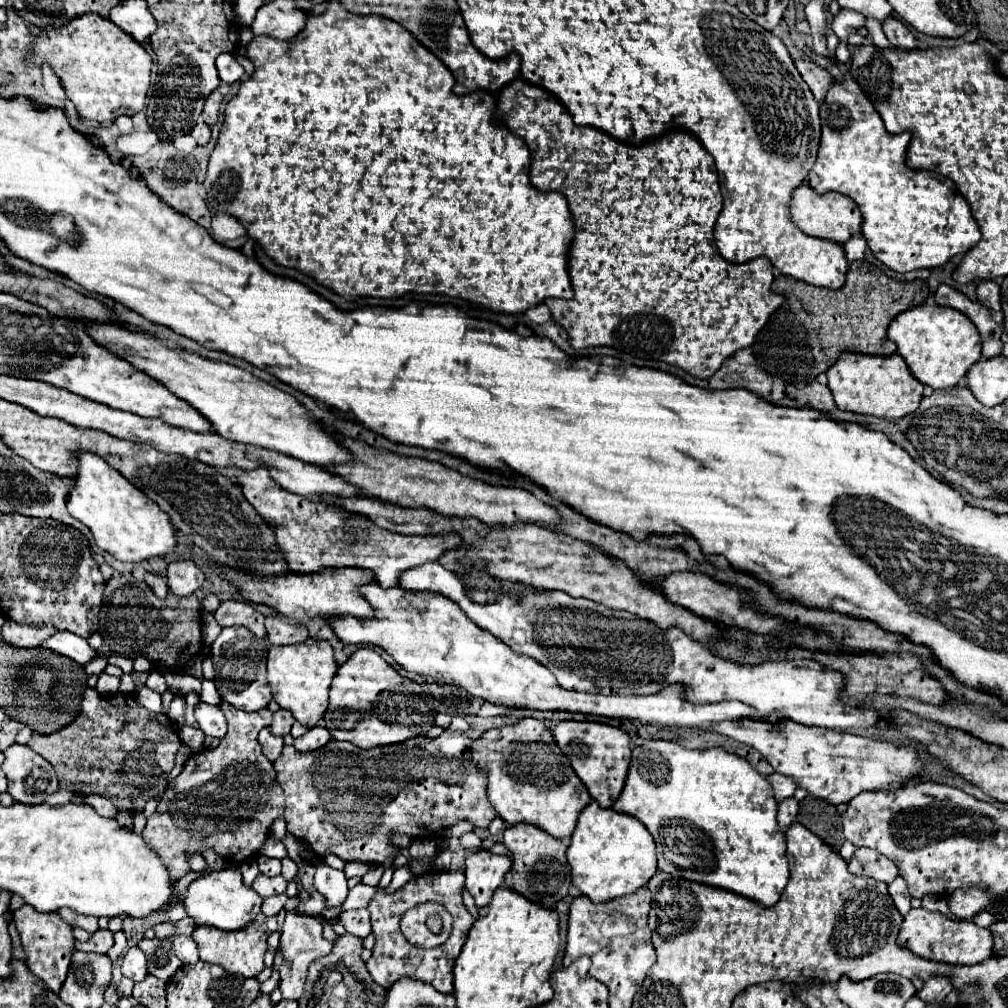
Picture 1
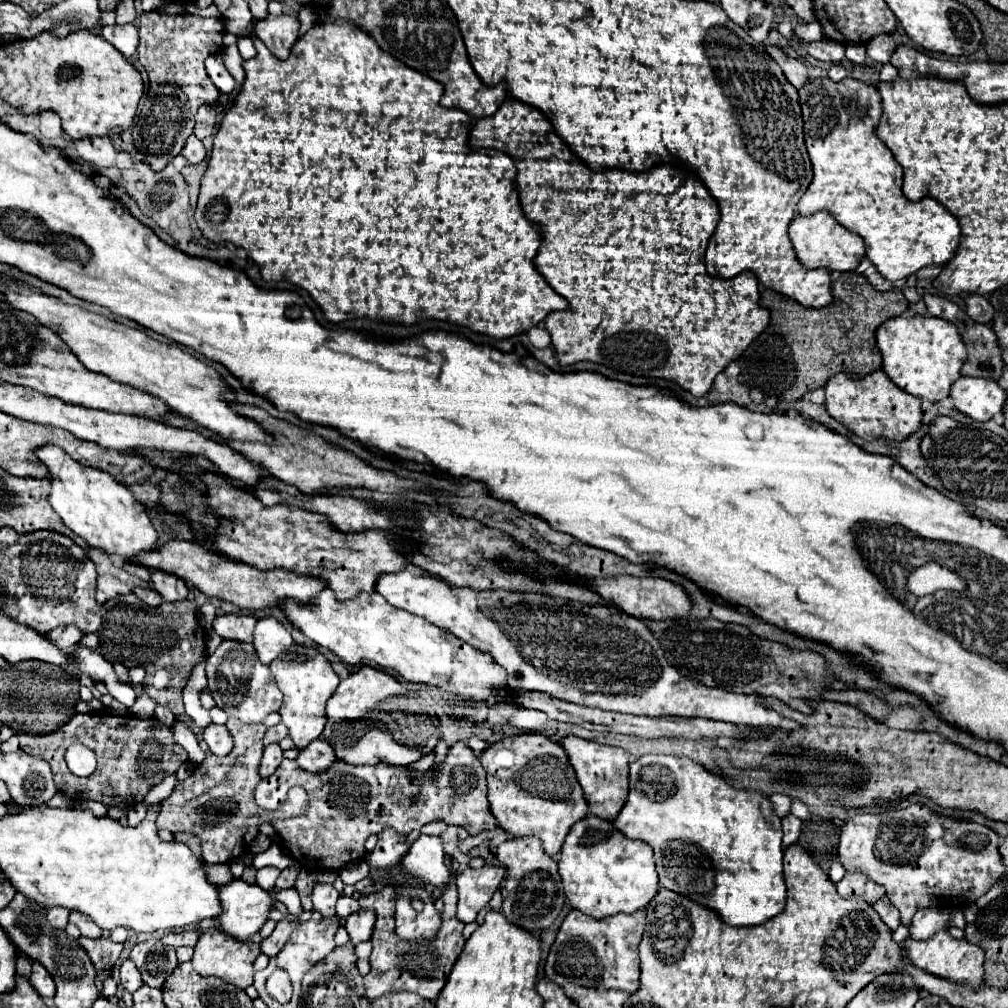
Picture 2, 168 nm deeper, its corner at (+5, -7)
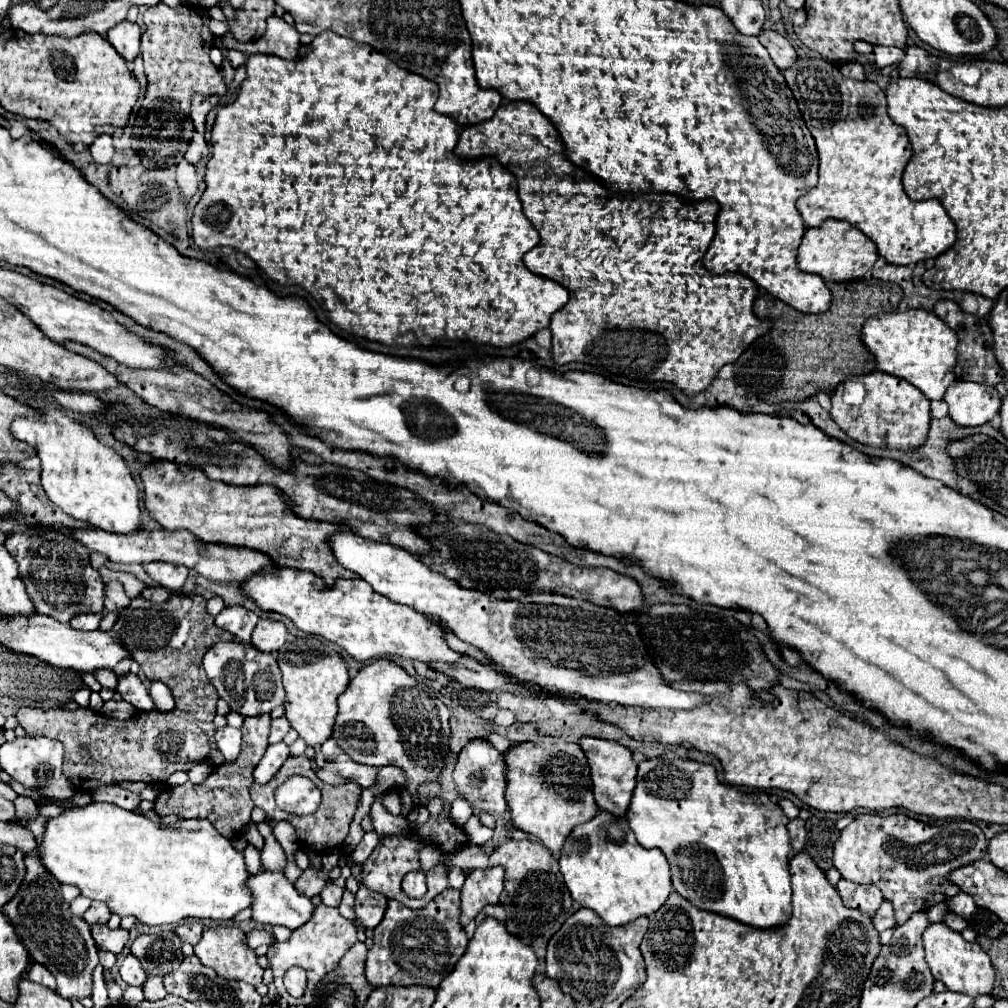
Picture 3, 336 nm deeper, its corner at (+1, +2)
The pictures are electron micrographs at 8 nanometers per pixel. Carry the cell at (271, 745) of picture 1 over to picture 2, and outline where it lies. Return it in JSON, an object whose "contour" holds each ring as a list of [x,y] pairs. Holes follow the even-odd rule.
{"contour":[[[268,745],[264,747],[264,757],[262,757],[262,765],[260,765],[260,775],[268,777],[276,771],[276,767],[282,761],[282,749],[280,745]]]}

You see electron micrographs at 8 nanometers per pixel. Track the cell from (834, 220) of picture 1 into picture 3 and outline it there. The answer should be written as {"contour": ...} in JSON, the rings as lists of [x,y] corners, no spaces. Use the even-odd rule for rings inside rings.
{"contour":[[[826,220],[820,228],[808,228],[798,248],[798,268],[832,282],[860,280],[868,270],[872,270],[876,260],[876,244],[862,232],[858,232],[858,228],[852,228],[848,222],[838,220]]]}

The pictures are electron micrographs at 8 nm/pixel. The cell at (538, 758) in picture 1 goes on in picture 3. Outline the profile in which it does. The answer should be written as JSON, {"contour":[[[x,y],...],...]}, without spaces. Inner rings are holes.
{"contour":[[[550,738],[550,742],[546,744],[534,744],[534,742],[516,744],[504,756],[506,756],[506,780],[508,780],[506,802],[512,816],[512,824],[518,830],[528,832],[536,840],[540,840],[550,852],[560,852],[566,836],[578,824],[584,824],[586,820],[592,820],[598,814],[598,806],[592,794],[590,766],[582,748],[578,744],[560,740],[560,738]]]}

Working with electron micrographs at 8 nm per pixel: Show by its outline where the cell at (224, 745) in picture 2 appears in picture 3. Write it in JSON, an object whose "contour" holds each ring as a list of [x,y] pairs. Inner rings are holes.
{"contour":[[[224,726],[220,730],[216,730],[216,748],[222,752],[222,756],[230,762],[238,758],[240,752],[240,744],[242,744],[242,732],[230,726]]]}

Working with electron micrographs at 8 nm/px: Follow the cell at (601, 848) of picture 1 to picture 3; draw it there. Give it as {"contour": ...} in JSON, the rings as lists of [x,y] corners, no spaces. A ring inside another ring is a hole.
{"contour":[[[598,812],[596,818],[572,830],[560,854],[560,872],[572,898],[592,908],[606,926],[624,926],[640,916],[652,916],[674,890],[666,856],[656,848],[642,848],[626,820],[610,812]]]}

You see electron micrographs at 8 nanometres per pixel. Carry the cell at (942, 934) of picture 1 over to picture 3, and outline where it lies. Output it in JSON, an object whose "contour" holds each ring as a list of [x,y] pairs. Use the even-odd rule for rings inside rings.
{"contour":[[[930,924],[922,934],[926,962],[934,980],[944,982],[946,990],[962,992],[972,998],[980,994],[990,994],[994,988],[994,968],[990,964],[988,954],[980,948],[978,942],[966,942],[960,932],[950,930],[946,924]]]}

